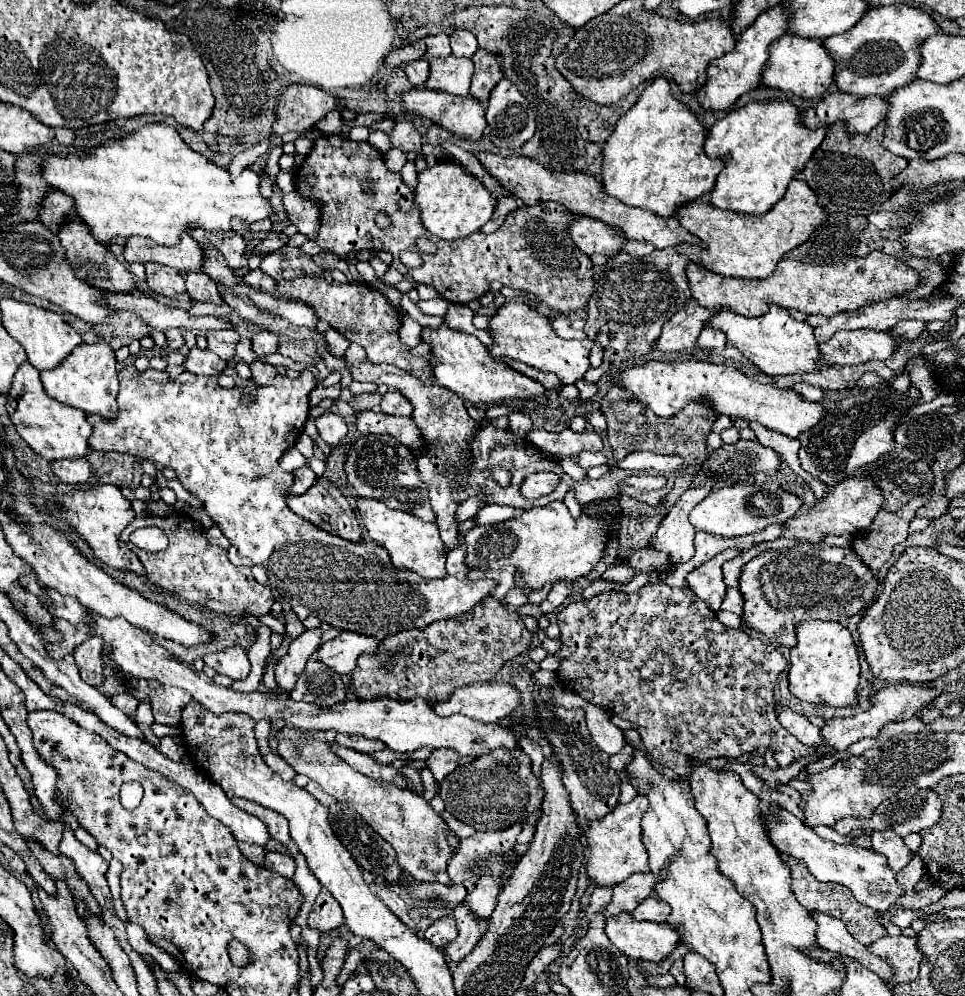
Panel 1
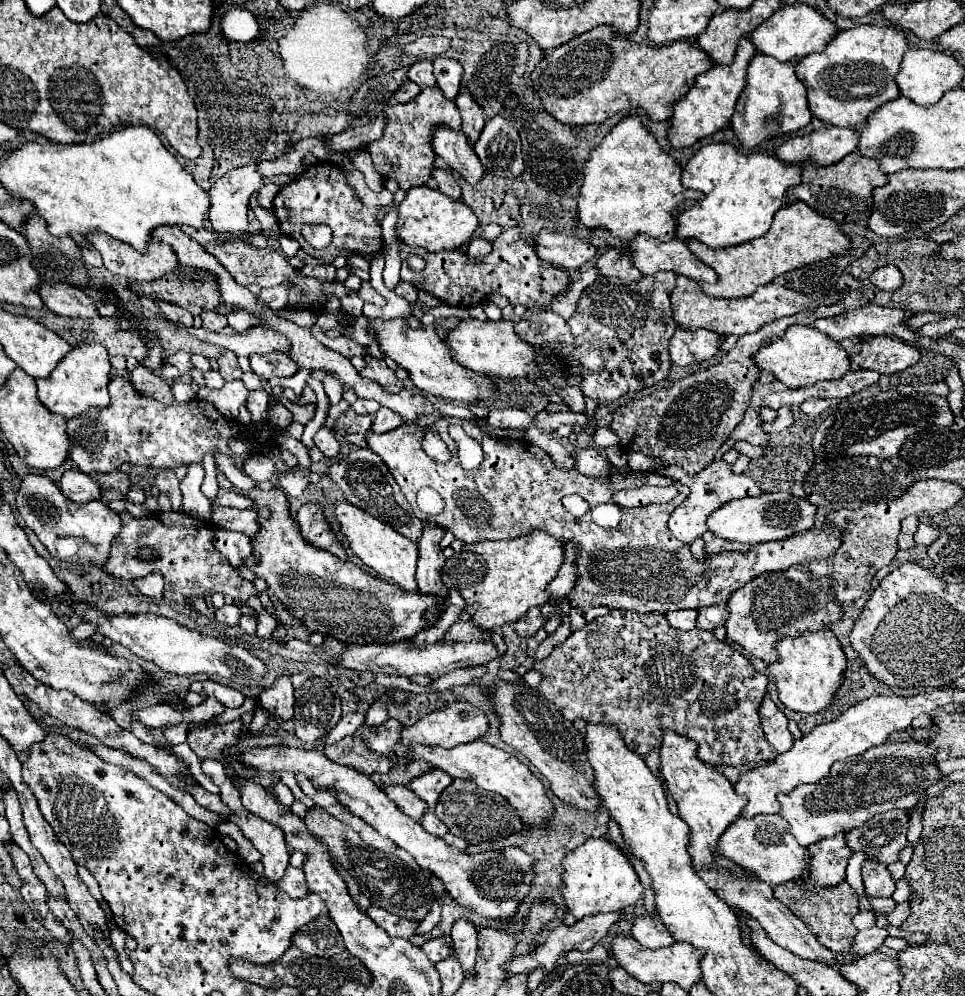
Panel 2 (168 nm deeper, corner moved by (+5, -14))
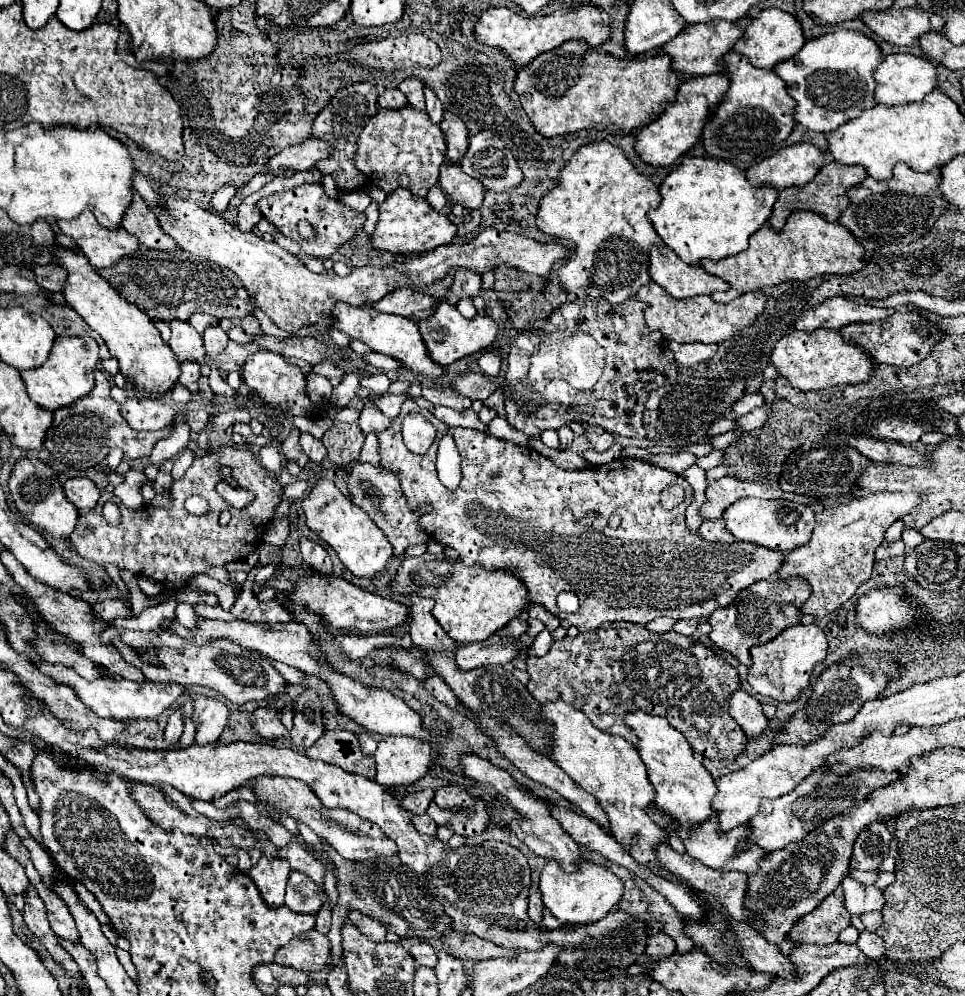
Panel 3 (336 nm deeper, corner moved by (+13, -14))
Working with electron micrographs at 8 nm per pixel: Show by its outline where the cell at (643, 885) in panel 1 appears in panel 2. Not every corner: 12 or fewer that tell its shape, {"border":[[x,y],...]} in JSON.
{"border":[[621,911],[597,913],[573,927],[559,925],[537,951],[505,963],[511,975],[543,967],[563,953],[589,951],[621,921]]}

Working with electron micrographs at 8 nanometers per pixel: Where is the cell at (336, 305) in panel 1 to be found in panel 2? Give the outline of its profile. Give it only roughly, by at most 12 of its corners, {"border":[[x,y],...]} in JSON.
{"border":[[365,355],[361,375],[379,381],[389,393],[405,389],[385,361]]}

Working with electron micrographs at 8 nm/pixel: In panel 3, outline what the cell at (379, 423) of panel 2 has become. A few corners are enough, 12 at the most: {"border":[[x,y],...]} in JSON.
{"border":[[365,405],[359,417],[363,435],[391,425],[377,407]]}

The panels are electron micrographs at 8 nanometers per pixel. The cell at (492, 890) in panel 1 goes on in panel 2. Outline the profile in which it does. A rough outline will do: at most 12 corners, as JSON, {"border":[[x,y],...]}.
{"border":[[461,917],[451,929],[453,949],[465,975],[471,975],[479,951],[475,927]]}

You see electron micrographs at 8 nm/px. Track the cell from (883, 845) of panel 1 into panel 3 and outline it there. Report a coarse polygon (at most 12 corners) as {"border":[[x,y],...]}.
{"border":[[849,875],[843,879],[845,909],[861,917],[881,911],[883,893],[861,885]]}

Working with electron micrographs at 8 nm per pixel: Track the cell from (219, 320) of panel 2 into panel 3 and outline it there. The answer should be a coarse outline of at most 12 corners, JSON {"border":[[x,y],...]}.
{"border":[[219,325],[205,329],[207,357],[225,351],[229,337]]}

